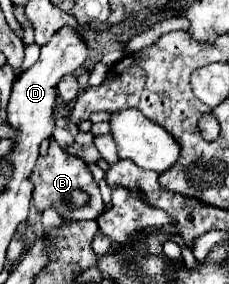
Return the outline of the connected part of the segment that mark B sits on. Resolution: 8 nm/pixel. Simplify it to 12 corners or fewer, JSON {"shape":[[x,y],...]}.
{"shape":[[56,143],[32,171],[34,207],[98,219],[88,165]]}

